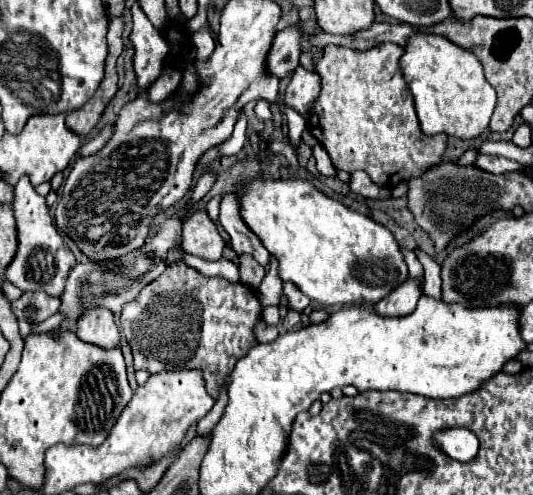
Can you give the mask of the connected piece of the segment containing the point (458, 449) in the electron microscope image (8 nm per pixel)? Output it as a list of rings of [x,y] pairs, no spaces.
[[[447,429],[435,435],[435,445],[457,461],[471,461],[479,451],[479,439],[469,429]]]

